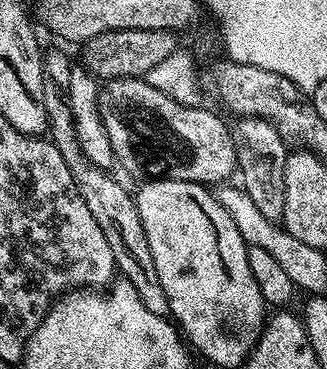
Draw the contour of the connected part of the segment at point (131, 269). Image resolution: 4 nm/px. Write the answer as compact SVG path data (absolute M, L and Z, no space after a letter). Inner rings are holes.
M54 48L51 52L47 51L42 58L42 73L44 74L44 110L48 121L48 136L53 140L56 150L60 150L60 158L64 158L68 170L72 173L72 178L80 190L80 198L84 198L84 203L88 205L88 210L92 213L92 218L96 218L96 226L104 233L104 238L108 246L112 246L112 258L114 259L117 271L121 279L132 282L136 286L136 294L140 294L140 302L148 306L148 310L153 312L169 313L168 298L164 294L164 286L160 286L160 277L156 274L156 266L152 262L152 250L148 250L148 238L144 238L144 226L140 226L140 214L134 201L131 189L126 189L118 180L110 177L111 173L105 168L97 168L92 162L88 162L88 157L84 150L80 150L80 142L76 138L74 129L74 110L70 103L70 69L72 61L61 52Z

